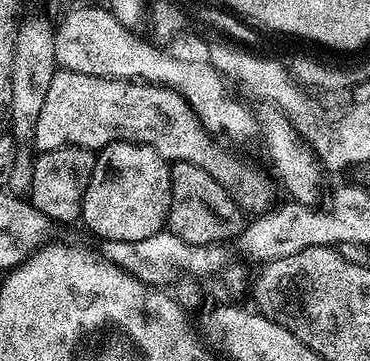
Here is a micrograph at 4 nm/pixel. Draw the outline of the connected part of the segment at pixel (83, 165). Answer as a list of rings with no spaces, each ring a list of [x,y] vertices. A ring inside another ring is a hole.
[[[67,144],[57,150],[40,152],[30,165],[31,193],[29,199],[34,208],[48,221],[59,224],[71,224],[80,219],[83,214],[83,199],[89,186],[89,178],[93,178],[93,166],[96,153],[92,149],[77,144]]]

